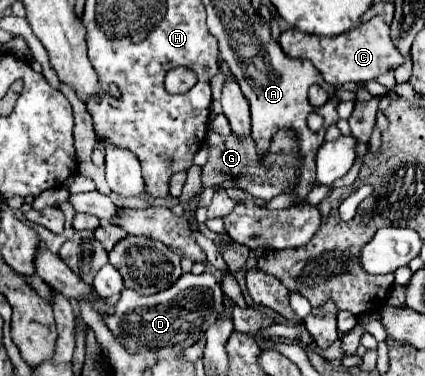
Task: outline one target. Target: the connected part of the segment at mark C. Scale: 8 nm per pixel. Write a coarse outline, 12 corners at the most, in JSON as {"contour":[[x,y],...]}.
{"contour":[[382,16],[334,36],[286,30],[290,58],[308,58],[332,86],[368,82],[404,56]]}

